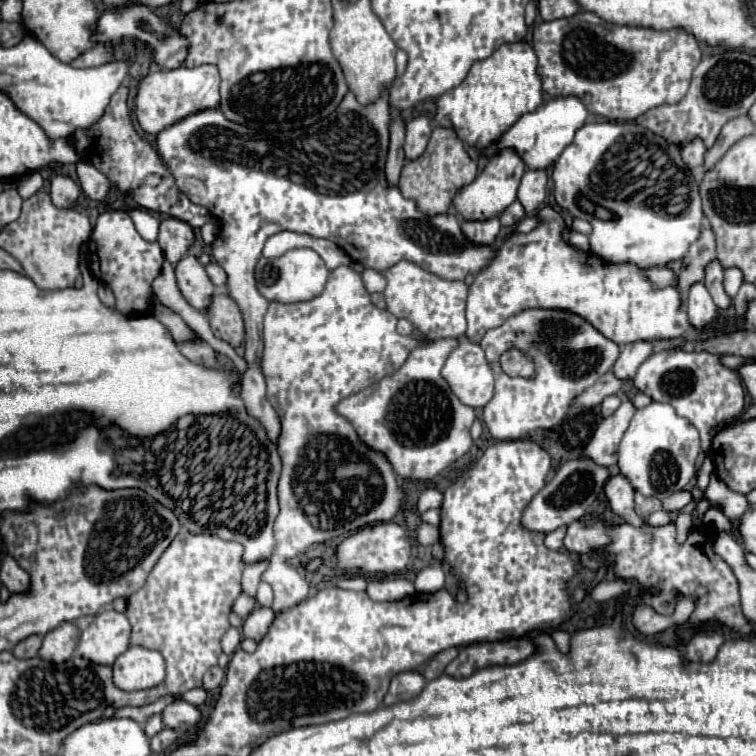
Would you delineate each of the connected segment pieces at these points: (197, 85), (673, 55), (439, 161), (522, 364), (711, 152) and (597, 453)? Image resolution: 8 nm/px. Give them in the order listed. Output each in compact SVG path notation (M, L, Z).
M200 65L200 67L180 67L174 71L150 71L138 85L138 93L134 99L136 105L136 119L140 127L156 135L166 125L172 125L174 121L208 109L216 107L220 101L220 73L216 65Z
M588 11L538 23L532 47L538 57L542 89L548 95L582 97L590 113L608 121L634 121L652 107L678 103L686 95L692 71L702 57L696 37L680 27L656 31L614 25Z
M436 127L432 131L426 151L418 159L404 163L398 187L404 197L410 197L418 203L418 209L422 209L422 213L426 215L446 213L450 211L456 193L468 183L472 183L476 173L478 173L478 165L470 159L470 155L464 149L464 143L458 139L454 129Z
M516 349L502 355L502 369L510 375L522 375L522 377L532 377L534 373L532 361L528 357L522 357L522 353L518 353Z
M742 115L742 117L736 117L736 119L728 121L728 123L722 127L716 143L704 153L704 165L702 165L704 171L710 171L710 169L720 161L720 157L722 157L736 141L740 141L740 139L746 137L746 135L750 135L752 131L754 131L754 125L752 125L752 121L748 119L748 115Z
M630 399L624 401L616 409L614 415L606 417L598 425L598 429L596 429L590 445L586 447L584 455L586 457L594 457L594 461L598 461L598 465L614 467L616 461L618 461L618 443L620 443L624 431L628 429L628 423L630 423L634 413L636 413L634 403Z

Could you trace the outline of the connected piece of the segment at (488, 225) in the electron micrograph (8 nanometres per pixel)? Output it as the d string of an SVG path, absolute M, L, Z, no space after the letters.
M496 217L484 221L462 221L462 231L476 245L492 245L500 231L500 221Z

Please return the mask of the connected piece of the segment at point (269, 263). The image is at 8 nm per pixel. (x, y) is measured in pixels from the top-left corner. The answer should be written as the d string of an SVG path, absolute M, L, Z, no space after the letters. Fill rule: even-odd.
M292 249L276 259L262 257L256 265L256 285L258 291L268 301L280 301L280 303L310 301L322 293L326 279L328 279L328 269L322 257L312 249Z

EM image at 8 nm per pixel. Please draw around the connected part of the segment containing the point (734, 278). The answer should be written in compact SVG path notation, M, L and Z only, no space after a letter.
M726 269L726 271L724 271L724 289L726 289L726 293L728 293L730 297L736 297L740 285L742 285L742 275L740 275L740 271L736 271L736 269Z

